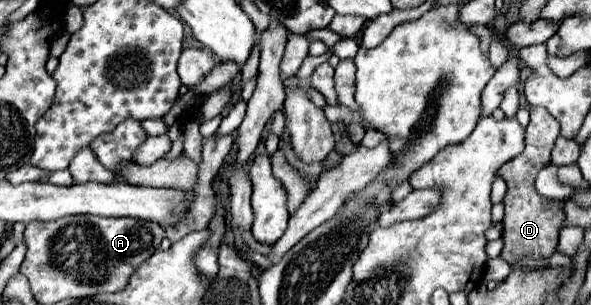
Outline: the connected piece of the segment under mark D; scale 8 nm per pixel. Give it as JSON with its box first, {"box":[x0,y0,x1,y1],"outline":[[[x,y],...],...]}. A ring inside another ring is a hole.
{"box":[498,107,564,265],"outline":[[[530,107],[530,123],[526,127],[526,149],[518,157],[504,163],[498,171],[498,175],[504,177],[508,183],[508,193],[504,197],[506,215],[502,221],[504,223],[504,233],[502,233],[504,249],[500,257],[510,265],[514,265],[518,259],[526,255],[538,259],[538,257],[550,257],[556,251],[558,229],[564,221],[564,209],[556,201],[550,201],[538,195],[538,191],[534,189],[534,179],[538,171],[544,165],[548,165],[550,151],[558,135],[560,135],[560,123],[552,115],[548,115],[542,107]]]}

